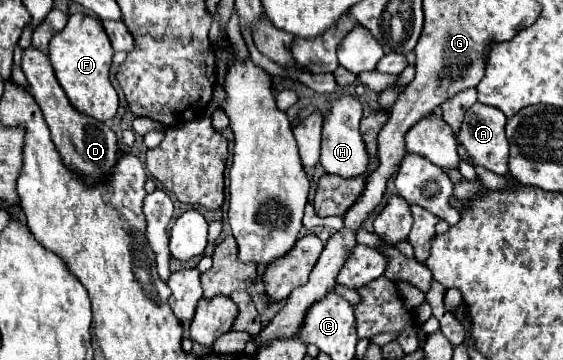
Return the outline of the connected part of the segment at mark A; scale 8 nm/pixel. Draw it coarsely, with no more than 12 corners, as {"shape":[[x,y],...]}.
{"shape":[[476,102],[466,110],[458,142],[470,160],[508,172],[506,116]]}

